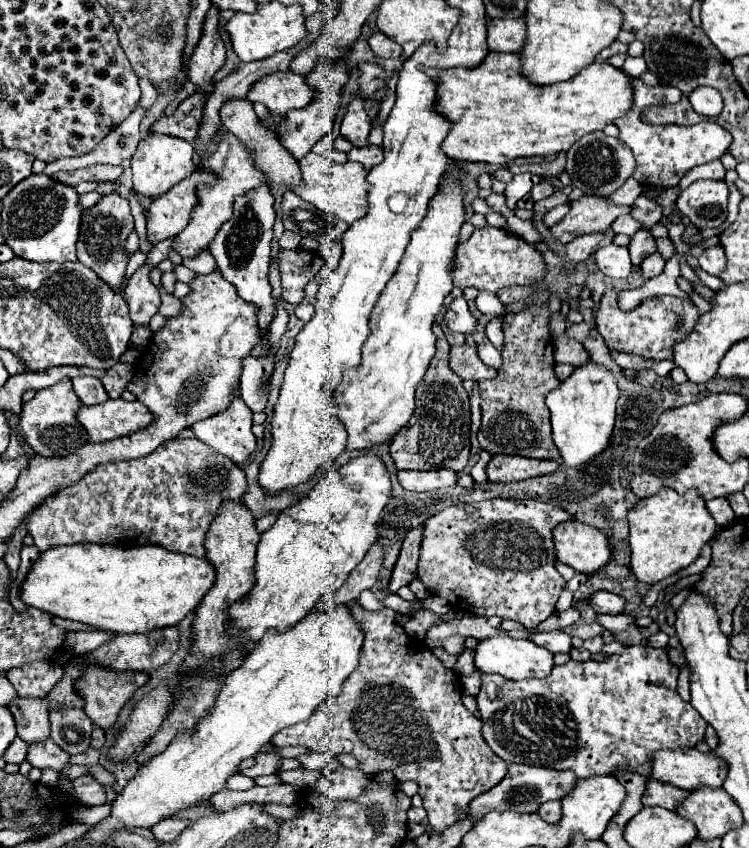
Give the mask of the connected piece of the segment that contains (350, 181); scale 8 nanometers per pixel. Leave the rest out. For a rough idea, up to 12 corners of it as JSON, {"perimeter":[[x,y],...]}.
{"perimeter":[[308,152],[292,188],[346,224],[364,218],[368,182],[358,162]]}

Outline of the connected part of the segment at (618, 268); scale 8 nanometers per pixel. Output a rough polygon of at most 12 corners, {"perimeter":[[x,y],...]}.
{"perimeter":[[608,244],[596,250],[596,266],[608,278],[632,272],[628,248]]}

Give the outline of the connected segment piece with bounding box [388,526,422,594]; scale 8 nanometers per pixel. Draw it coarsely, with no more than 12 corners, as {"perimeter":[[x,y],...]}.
{"perimeter":[[422,526],[406,534],[388,590],[410,584],[422,542]]}

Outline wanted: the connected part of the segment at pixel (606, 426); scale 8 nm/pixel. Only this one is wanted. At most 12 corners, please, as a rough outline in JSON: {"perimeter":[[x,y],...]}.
{"perimeter":[[586,362],[546,394],[564,464],[608,448],[614,374]]}

